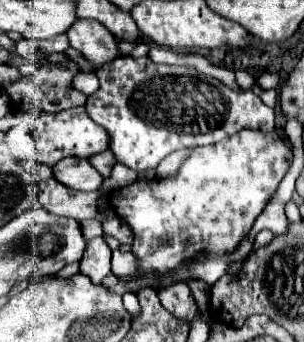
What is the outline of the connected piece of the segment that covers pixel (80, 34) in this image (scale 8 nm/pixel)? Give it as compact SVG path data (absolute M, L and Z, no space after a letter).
M78 19L78 23L66 31L66 37L70 41L70 47L80 51L96 69L120 57L114 35L110 35L102 23L94 23L92 19Z

